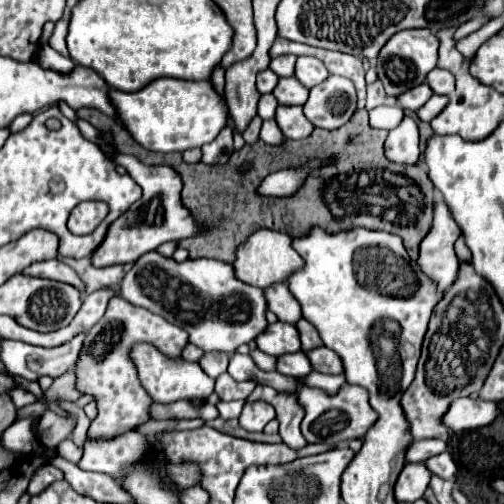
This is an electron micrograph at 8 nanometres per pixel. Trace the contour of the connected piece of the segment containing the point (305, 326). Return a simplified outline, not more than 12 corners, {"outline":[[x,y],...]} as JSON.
{"outline":[[297,322],[303,352],[323,346],[319,332],[307,322]]}

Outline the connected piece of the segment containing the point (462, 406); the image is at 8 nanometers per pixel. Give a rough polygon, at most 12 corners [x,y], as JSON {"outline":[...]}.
{"outline":[[459,398],[443,418],[455,432],[497,418],[497,404]]}

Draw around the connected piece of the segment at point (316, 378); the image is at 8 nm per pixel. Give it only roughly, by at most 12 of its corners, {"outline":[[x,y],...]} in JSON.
{"outline":[[315,372],[299,380],[301,387],[337,393],[346,382],[344,374]]}

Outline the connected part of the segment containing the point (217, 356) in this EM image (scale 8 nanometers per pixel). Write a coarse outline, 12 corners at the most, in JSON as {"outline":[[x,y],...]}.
{"outline":[[207,352],[201,368],[217,378],[227,370],[229,354]]}

